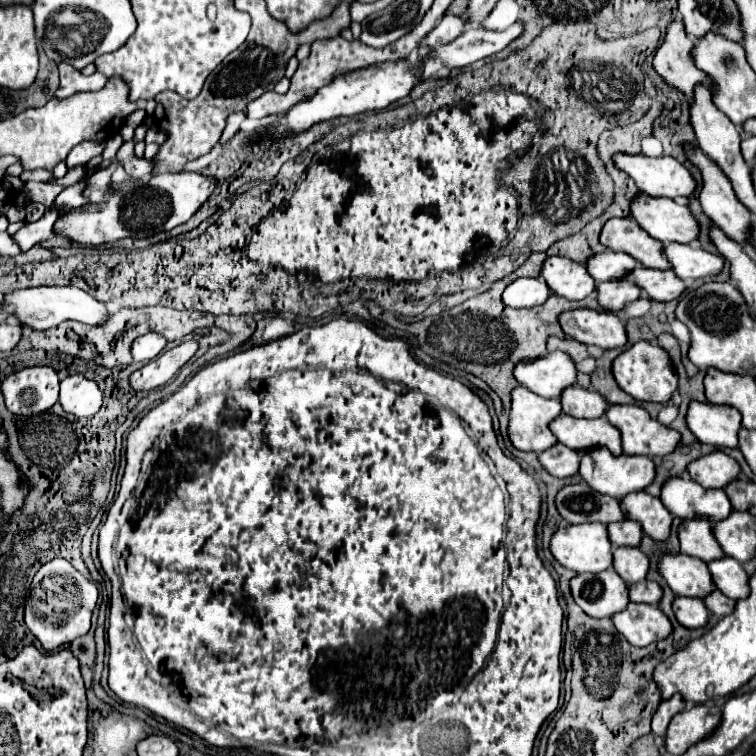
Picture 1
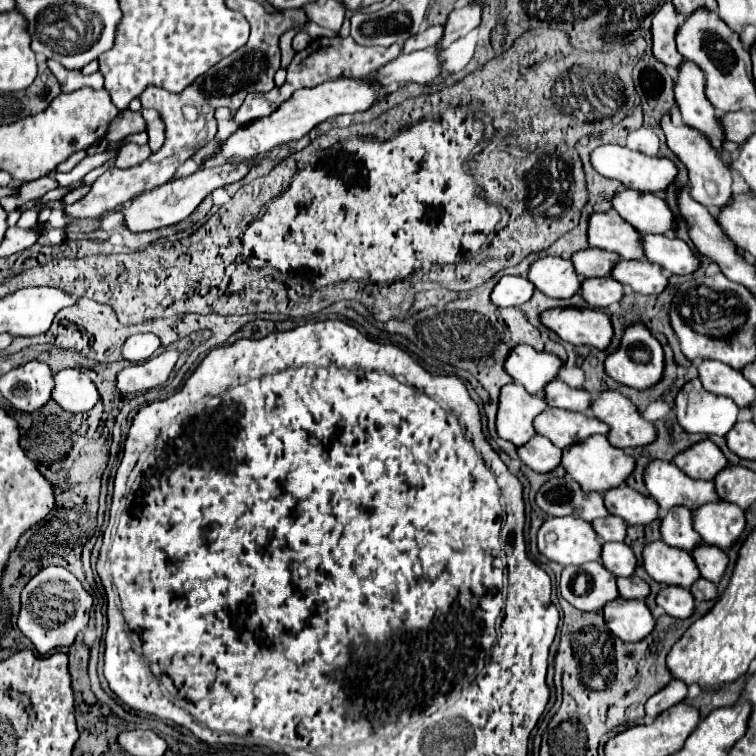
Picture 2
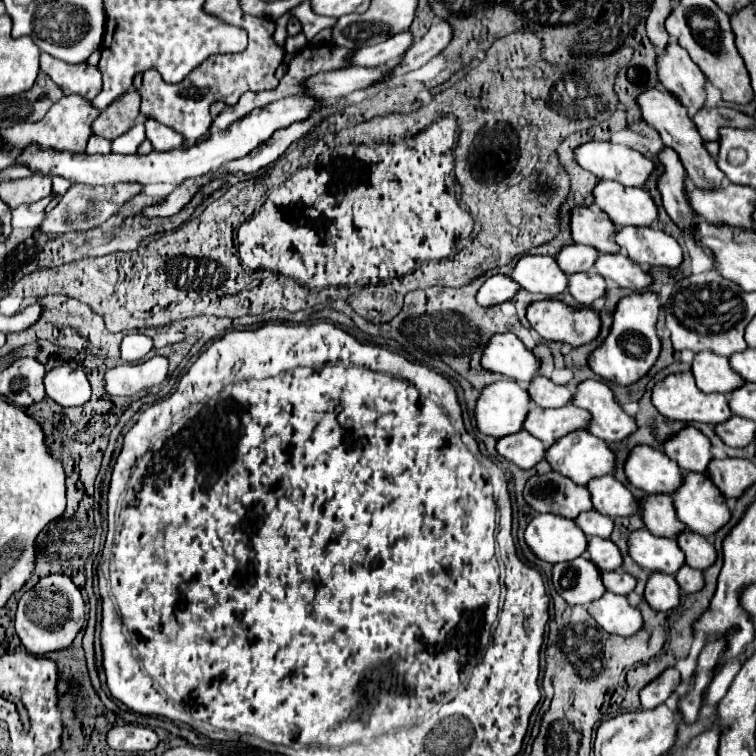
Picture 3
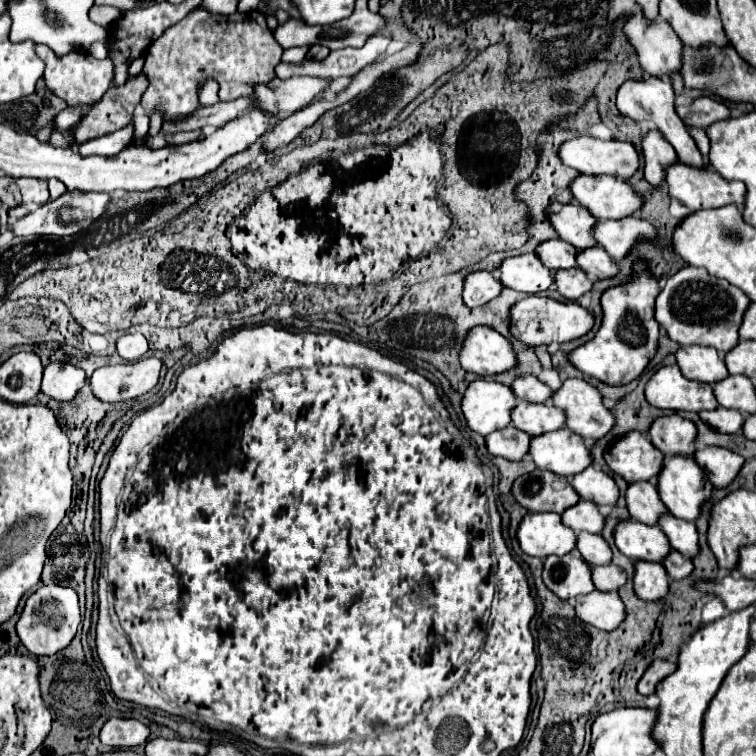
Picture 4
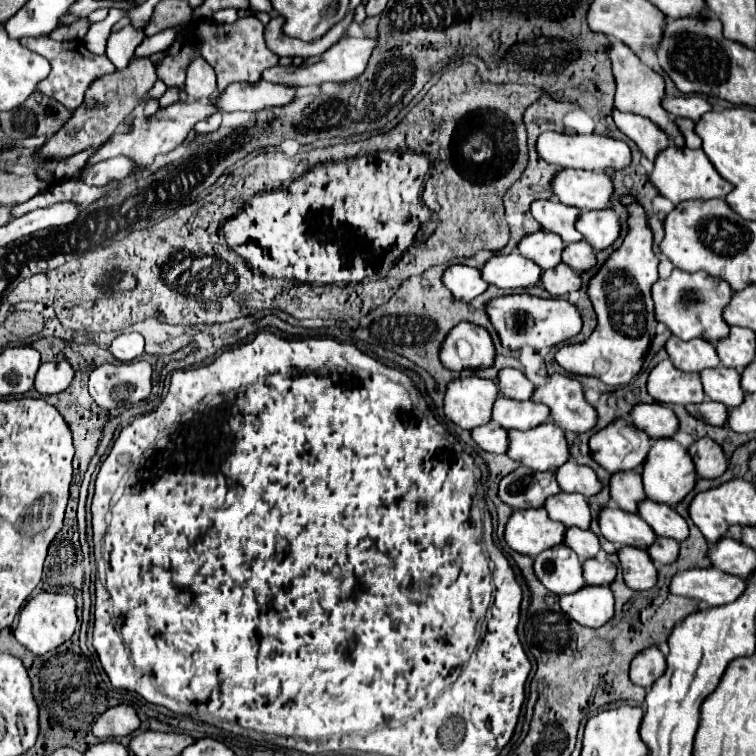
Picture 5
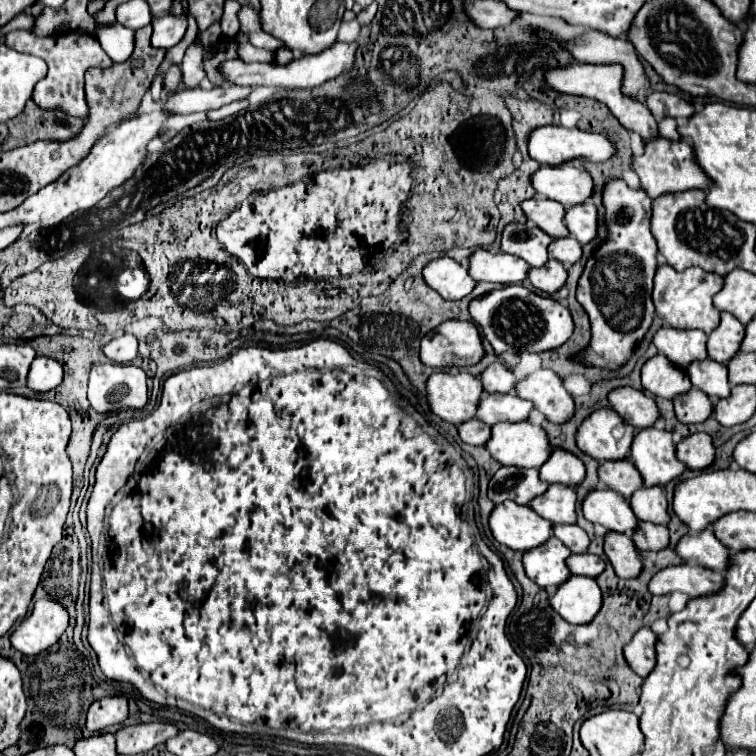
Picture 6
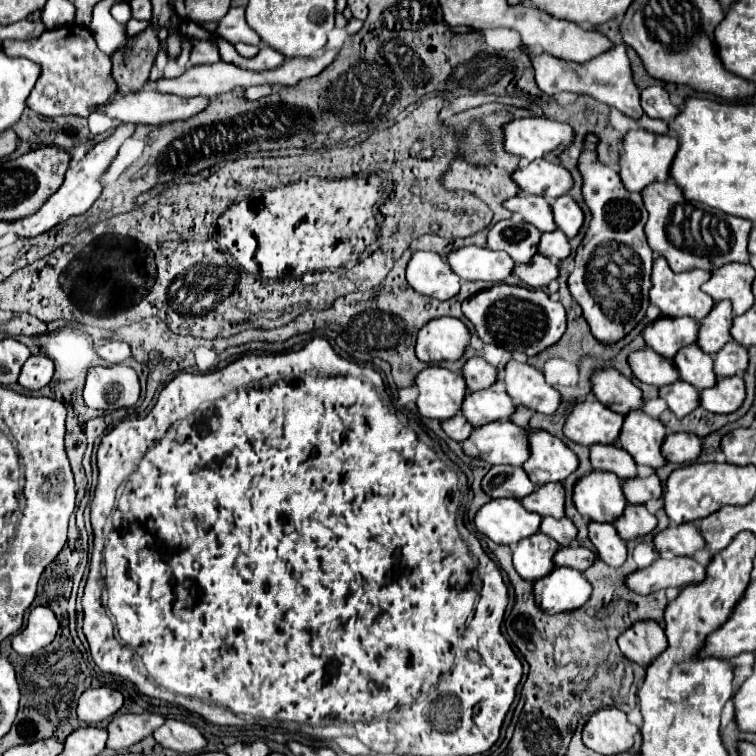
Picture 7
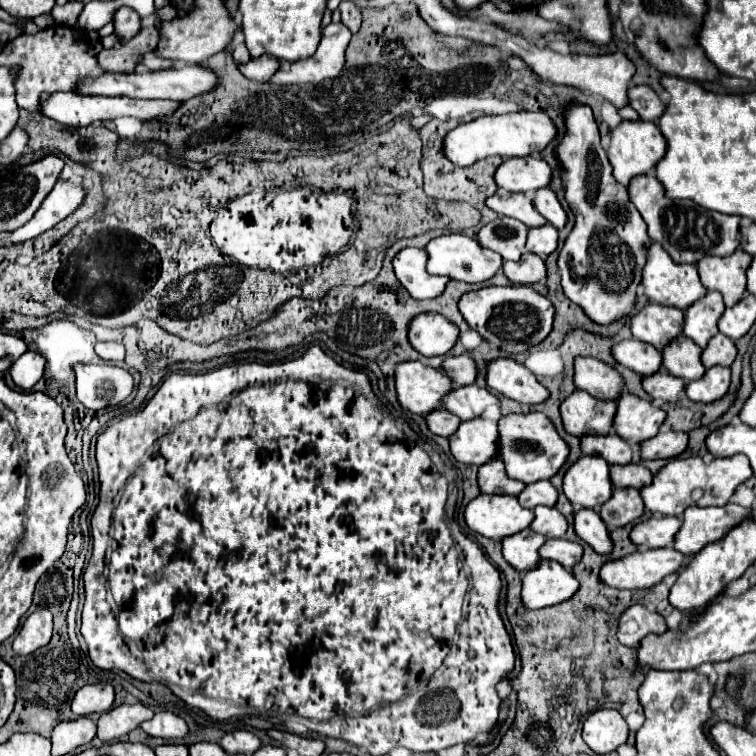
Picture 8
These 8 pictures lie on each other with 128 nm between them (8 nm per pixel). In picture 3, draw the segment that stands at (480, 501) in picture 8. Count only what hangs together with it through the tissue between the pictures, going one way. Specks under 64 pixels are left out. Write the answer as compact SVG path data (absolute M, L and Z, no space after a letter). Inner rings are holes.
M538 514L526 528L526 542L546 562L570 562L588 548L588 536L574 520L552 514Z

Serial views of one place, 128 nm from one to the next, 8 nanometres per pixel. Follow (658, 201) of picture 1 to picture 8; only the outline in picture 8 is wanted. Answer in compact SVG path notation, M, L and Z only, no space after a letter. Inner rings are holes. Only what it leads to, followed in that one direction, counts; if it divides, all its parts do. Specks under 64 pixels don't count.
M542 156L506 158L496 170L496 184L508 192L536 192L550 186L552 168Z

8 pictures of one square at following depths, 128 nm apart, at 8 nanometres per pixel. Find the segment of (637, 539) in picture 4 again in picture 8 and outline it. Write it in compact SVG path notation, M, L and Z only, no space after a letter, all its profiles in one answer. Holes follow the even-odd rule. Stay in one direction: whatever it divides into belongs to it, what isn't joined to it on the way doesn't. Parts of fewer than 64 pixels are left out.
M582 456L564 476L564 494L574 510L590 508L600 512L600 506L612 496L610 468L596 456Z

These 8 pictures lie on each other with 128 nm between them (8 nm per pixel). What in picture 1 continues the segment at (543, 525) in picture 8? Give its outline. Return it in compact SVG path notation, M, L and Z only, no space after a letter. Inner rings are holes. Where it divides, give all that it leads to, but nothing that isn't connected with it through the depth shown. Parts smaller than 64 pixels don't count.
M616 548L616 560L614 560L614 570L620 574L620 578L626 584L636 584L640 580L646 578L650 568L650 560L648 556L638 550L638 548Z

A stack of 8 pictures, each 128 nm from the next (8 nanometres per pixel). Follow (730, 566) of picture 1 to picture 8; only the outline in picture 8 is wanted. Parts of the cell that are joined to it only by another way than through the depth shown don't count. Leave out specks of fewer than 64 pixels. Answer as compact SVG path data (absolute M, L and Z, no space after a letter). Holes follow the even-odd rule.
M626 464L624 468L610 468L612 484L616 488L644 488L652 484L652 472L640 464Z

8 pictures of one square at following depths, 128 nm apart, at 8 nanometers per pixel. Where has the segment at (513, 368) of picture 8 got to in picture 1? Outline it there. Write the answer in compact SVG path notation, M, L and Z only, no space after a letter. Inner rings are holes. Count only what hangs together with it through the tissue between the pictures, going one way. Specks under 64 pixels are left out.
M610 406L606 418L620 430L628 456L666 456L680 444L680 432L660 424L642 406Z

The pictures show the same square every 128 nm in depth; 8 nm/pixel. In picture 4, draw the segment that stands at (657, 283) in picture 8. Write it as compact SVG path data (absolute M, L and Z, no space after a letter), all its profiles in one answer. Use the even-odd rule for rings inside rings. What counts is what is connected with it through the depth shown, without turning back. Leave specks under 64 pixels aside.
M686 266L668 278L666 286L656 298L656 320L666 328L670 340L680 346L712 346L720 354L732 350L738 342L738 328L742 324L744 312L750 306L750 298L736 286L722 278L714 278L704 268Z

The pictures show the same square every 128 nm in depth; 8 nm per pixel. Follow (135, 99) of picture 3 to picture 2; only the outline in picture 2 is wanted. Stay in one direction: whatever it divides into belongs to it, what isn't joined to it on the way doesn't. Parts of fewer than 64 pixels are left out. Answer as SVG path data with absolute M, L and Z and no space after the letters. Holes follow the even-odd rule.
M122 110L120 116L116 120L112 120L112 124L108 126L108 142L118 142L130 134L138 134L146 130L146 122L142 118L140 112L132 112L132 110Z

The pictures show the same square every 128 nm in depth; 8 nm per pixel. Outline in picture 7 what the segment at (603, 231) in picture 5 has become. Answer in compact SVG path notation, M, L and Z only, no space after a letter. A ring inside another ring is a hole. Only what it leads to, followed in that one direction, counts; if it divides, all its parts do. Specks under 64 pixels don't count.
M560 196L558 200L554 200L552 212L554 212L554 222L568 238L574 238L580 232L584 224L584 210L572 196Z

